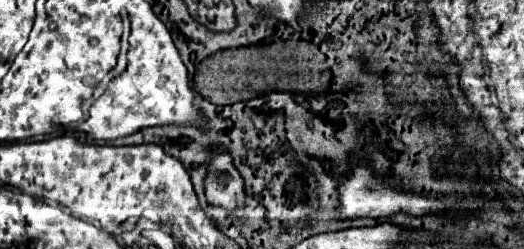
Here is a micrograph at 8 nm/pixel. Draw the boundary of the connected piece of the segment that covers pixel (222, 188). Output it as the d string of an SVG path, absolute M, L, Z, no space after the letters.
M219 152L211 160L209 174L205 178L207 202L211 206L219 206L225 210L235 210L245 206L243 180L235 170L231 156L227 152Z

